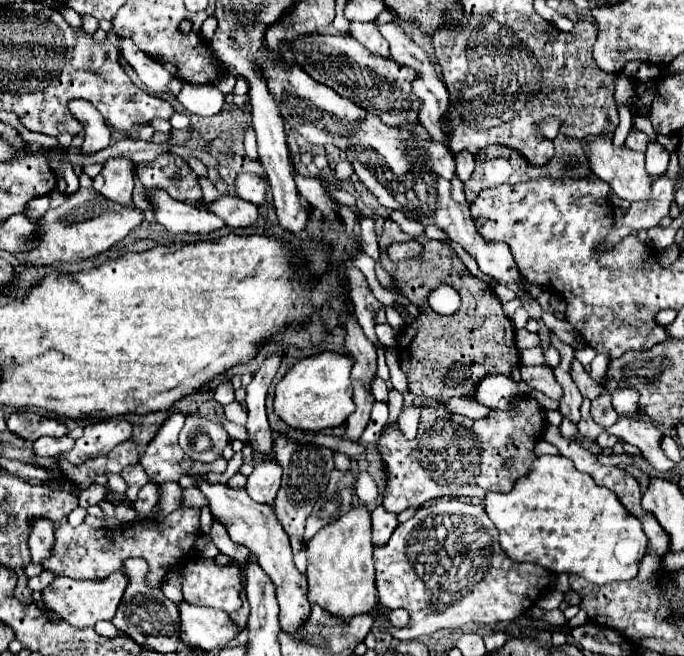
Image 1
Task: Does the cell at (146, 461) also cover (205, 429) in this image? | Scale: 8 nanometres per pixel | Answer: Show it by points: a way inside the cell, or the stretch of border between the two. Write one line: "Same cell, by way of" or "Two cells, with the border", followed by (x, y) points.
Two cells, with the border (187, 417), (185, 426), (183, 426), (179, 434), (179, 444), (185, 451), (185, 454), (191, 460), (206, 463), (216, 462), (222, 457)

